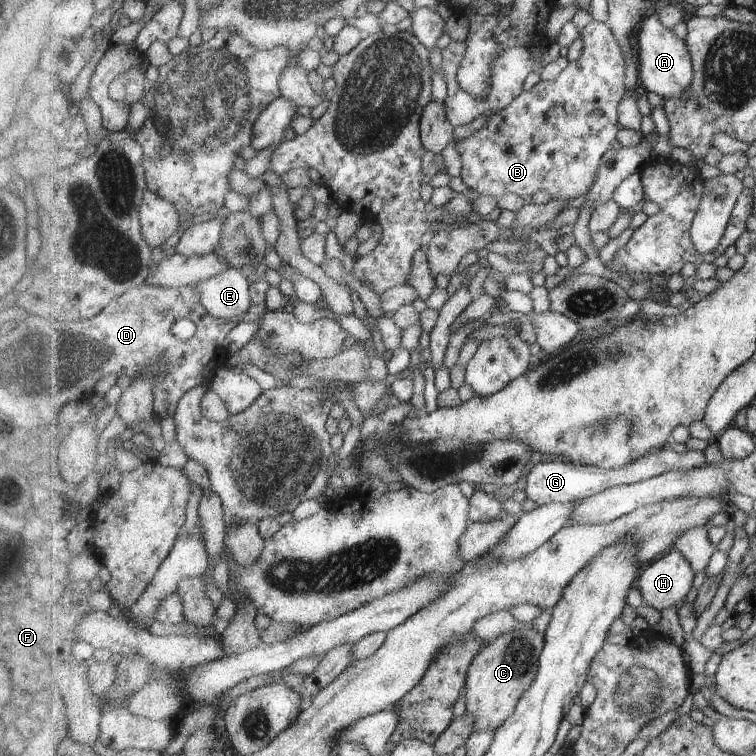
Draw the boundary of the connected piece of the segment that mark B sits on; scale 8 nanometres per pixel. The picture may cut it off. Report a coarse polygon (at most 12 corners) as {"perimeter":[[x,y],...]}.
{"perimeter":[[624,49],[583,54],[455,144],[467,188],[586,196],[621,130]]}

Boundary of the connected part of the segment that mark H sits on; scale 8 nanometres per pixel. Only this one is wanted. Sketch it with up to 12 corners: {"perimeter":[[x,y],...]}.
{"perimeter":[[673,549],[636,580],[643,603],[660,611],[689,594],[695,573]]}

